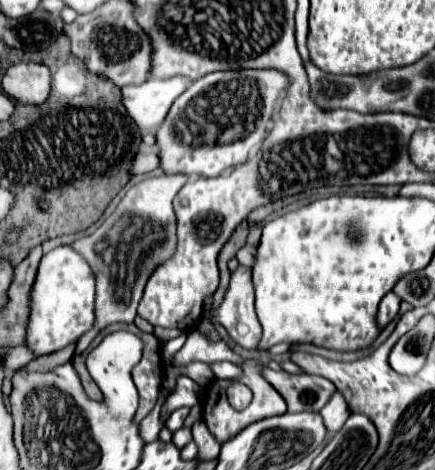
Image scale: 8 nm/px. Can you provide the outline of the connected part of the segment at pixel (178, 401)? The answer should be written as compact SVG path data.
M180 375L176 379L176 389L172 391L172 395L168 395L168 399L161 409L160 417L165 422L174 409L192 407L196 403L198 403L198 385L190 377Z

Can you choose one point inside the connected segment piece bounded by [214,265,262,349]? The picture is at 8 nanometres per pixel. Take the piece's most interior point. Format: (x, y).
(236, 313)

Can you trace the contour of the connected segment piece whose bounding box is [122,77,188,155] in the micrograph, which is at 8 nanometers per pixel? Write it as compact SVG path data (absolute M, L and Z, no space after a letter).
M172 77L172 79L148 79L140 85L128 85L128 87L122 89L122 105L126 107L128 115L132 117L132 121L140 129L142 144L138 151L146 147L146 151L156 151L156 155L158 155L156 129L162 125L162 121L164 121L170 105L174 103L174 99L180 93L184 93L186 85L188 85L188 81L184 77Z

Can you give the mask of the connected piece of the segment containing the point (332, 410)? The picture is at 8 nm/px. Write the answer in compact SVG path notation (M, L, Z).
M334 393L332 399L326 403L326 407L322 407L320 415L324 419L326 429L330 433L336 433L346 423L346 419L350 417L350 411L348 411L348 405L344 403L342 395L340 393Z

